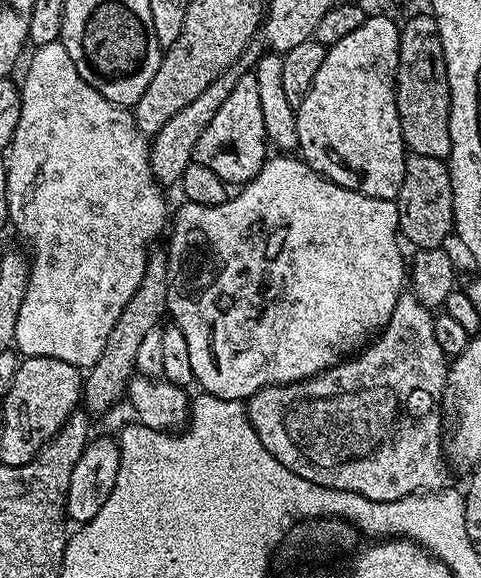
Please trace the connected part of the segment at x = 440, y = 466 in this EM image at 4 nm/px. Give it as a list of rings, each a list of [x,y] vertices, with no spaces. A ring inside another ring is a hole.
[[[405,290],[400,293],[400,301],[394,306],[392,321],[379,333],[375,342],[369,343],[359,354],[336,364],[333,368],[327,368],[325,372],[320,372],[309,380],[259,388],[246,401],[248,421],[254,426],[258,438],[262,438],[262,446],[266,446],[266,450],[270,450],[270,454],[274,454],[274,458],[278,458],[278,462],[286,466],[286,470],[298,474],[298,478],[306,478],[306,482],[314,482],[323,488],[362,494],[364,498],[370,498],[374,502],[394,502],[398,498],[415,496],[421,492],[434,492],[447,485],[444,483],[448,480],[448,472],[450,473],[442,447],[442,401],[449,363],[449,357],[444,355],[434,338],[433,309],[422,306],[422,302],[418,302],[418,298],[411,290]]]

